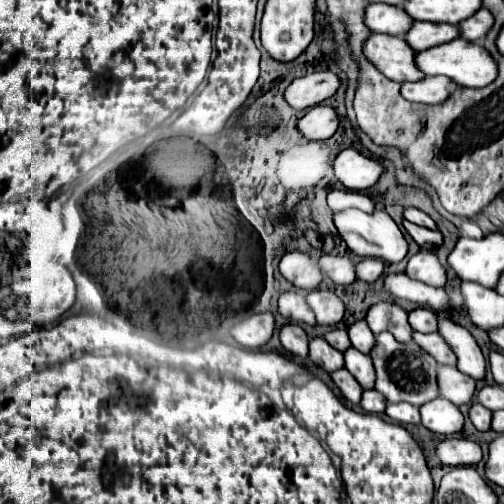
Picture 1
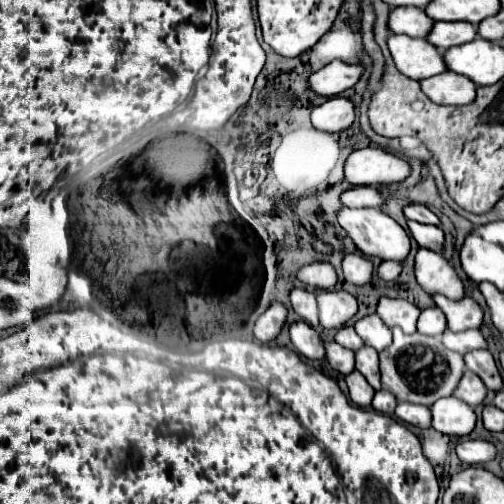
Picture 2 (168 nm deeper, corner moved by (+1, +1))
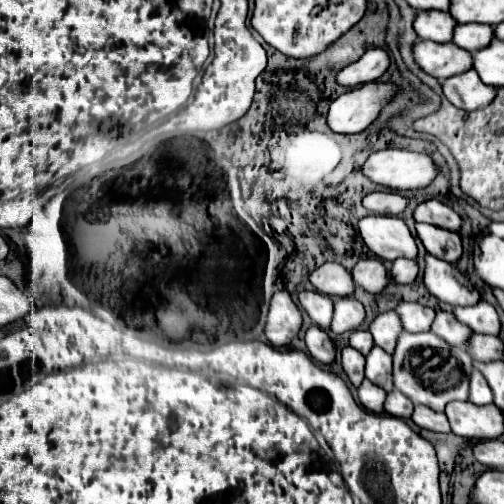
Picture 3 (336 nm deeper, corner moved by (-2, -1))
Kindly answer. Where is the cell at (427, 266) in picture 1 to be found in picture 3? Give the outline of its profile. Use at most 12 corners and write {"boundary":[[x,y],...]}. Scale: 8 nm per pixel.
{"boundary":[[426,254],[424,284],[452,306],[474,306],[478,290],[452,264]]}

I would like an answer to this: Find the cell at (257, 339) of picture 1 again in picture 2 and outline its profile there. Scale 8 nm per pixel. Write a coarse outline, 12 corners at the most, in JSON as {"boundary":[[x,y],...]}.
{"boundary":[[273,302],[255,322],[253,334],[267,344],[287,320],[287,308]]}

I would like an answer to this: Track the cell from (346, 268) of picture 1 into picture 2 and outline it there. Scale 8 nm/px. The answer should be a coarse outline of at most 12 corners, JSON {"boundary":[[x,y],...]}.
{"boundary":[[359,254],[343,258],[343,276],[355,286],[371,280],[373,264]]}

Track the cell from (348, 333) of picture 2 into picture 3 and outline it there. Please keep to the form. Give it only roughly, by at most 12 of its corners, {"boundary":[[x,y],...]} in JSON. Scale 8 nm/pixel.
{"boundary":[[354,330],[350,346],[366,356],[374,346],[368,330]]}

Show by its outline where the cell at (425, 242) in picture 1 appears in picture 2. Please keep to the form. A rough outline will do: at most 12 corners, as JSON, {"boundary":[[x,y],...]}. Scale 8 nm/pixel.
{"boundary":[[407,220],[421,248],[443,250],[443,230]]}

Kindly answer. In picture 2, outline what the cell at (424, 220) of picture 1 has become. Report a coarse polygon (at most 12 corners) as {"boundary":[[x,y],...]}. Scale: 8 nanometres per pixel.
{"boundary":[[409,204],[405,216],[421,224],[439,226],[439,218],[421,204]]}

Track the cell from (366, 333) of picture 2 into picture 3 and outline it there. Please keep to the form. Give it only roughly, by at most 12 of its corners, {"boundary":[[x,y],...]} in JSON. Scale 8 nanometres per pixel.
{"boundary":[[394,310],[374,318],[376,346],[394,354],[402,320]]}

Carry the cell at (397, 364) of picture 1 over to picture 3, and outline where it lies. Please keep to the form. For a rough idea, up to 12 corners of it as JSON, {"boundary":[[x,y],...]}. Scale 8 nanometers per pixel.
{"boundary":[[402,332],[394,384],[444,412],[468,400],[472,358],[432,332]]}

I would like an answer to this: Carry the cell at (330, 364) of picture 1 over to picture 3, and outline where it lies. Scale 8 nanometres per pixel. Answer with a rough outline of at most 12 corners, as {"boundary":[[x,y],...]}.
{"boundary":[[346,346],[342,366],[358,388],[364,380],[364,356]]}

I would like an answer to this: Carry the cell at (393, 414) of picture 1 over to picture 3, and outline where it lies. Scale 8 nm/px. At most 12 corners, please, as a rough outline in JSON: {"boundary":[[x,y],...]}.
{"boundary":[[416,406],[412,420],[432,432],[452,432],[448,418]]}

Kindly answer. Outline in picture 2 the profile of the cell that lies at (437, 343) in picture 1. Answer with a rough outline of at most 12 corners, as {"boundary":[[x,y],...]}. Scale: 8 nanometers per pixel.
{"boundary":[[479,330],[443,332],[445,348],[467,354],[485,348]]}

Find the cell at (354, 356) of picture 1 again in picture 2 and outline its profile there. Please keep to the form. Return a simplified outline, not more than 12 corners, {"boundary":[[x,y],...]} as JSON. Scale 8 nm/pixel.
{"boundary":[[373,348],[355,352],[355,368],[381,390],[379,360]]}

